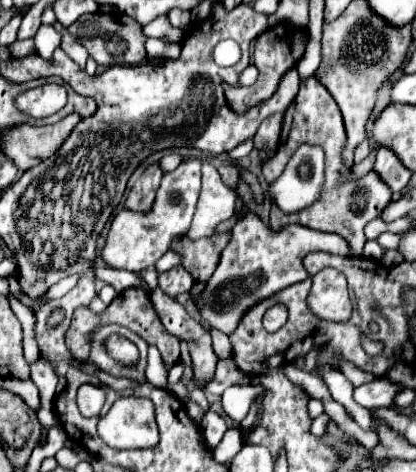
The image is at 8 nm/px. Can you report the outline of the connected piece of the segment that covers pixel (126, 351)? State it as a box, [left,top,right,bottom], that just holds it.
[105,335,139,367]

